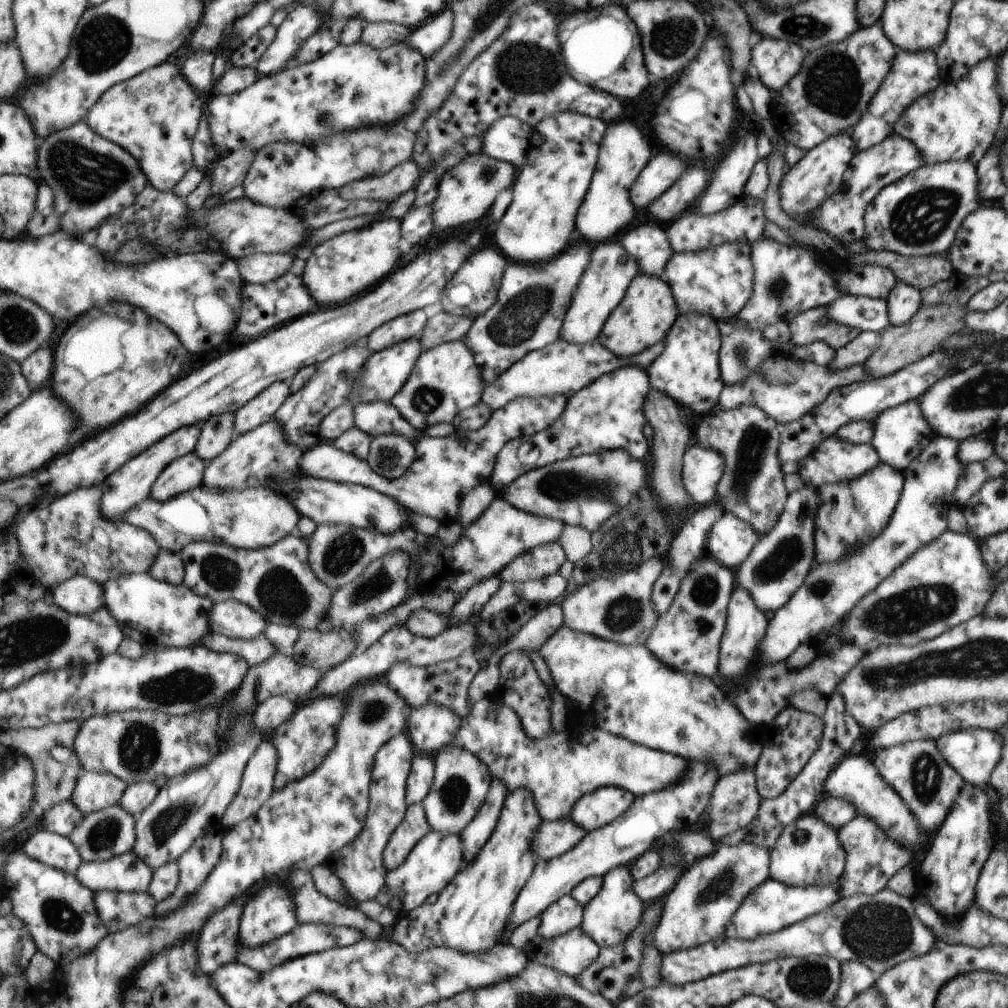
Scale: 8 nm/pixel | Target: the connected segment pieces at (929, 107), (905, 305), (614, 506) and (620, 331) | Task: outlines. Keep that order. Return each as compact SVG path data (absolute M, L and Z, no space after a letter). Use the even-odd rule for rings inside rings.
M999 57L979 61L953 84L941 82L934 91L911 103L895 122L894 133L915 144L925 165L965 160L977 166L993 144L1003 107L997 96Z
M897 280L886 298L889 305L890 325L899 326L909 322L923 304L923 296L911 285Z
M609 450L599 455L579 455L563 459L519 475L507 486L501 497L510 505L538 517L547 517L562 522L563 526L581 527L589 534L600 530L611 518L618 515L625 507L630 507L638 492L645 488L645 468L639 460L631 460L623 450Z
M637 274L629 283L623 298L609 313L598 341L615 356L627 357L639 355L646 348L653 347L669 332L671 324L677 318L673 292L669 285L659 277Z

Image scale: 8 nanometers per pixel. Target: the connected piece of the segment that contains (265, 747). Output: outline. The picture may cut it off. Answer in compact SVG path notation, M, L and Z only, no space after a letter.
M266 738L247 763L242 787L223 817L223 827L232 829L246 818L257 814L274 795L274 780L279 774L280 752L276 744Z

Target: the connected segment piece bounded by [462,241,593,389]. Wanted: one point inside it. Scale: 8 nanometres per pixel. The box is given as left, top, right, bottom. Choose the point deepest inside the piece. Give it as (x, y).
(527, 315)

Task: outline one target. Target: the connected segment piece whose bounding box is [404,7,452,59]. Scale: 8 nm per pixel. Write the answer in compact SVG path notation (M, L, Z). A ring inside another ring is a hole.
M449 7L441 15L435 15L434 18L429 19L422 27L411 30L404 43L428 59L450 40L451 33L452 10Z

